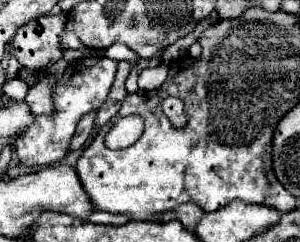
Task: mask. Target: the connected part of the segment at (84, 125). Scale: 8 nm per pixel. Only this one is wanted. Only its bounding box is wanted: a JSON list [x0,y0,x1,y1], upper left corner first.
[69,111,97,151]

